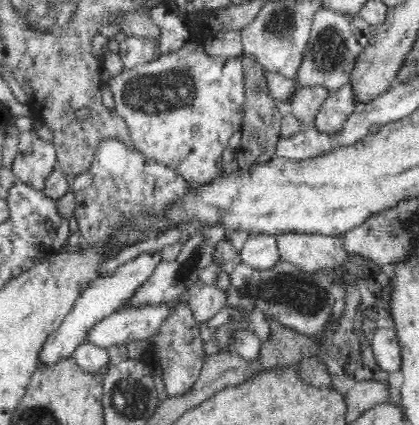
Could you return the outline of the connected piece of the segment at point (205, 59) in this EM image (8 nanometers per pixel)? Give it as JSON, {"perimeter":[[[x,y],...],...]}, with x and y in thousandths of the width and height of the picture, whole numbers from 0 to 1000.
{"perimeter":[[[446,101],[432,115],[384,129],[372,144],[325,162],[294,165],[263,184],[251,202],[267,221],[272,254],[305,296],[320,351],[360,376],[418,402],[449,440],[501,426],[532,398],[530,355],[544,329],[575,299],[585,224],[580,153],[573,139],[511,134],[484,108]]]}

